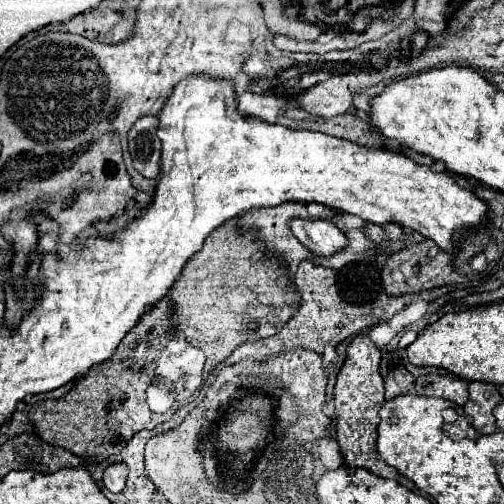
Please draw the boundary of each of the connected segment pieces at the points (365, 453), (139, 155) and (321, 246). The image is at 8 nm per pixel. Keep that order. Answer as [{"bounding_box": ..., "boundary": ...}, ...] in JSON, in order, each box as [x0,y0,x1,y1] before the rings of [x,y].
[{"bounding_box":[335,335,411,485],"boundary":[[[357,335],[347,345],[347,359],[337,373],[335,383],[335,433],[337,441],[345,459],[347,467],[363,467],[377,477],[383,479],[395,479],[397,483],[405,485],[411,483],[407,477],[399,475],[393,467],[387,467],[387,463],[381,459],[381,455],[375,449],[377,443],[377,425],[379,425],[379,409],[385,401],[383,397],[383,377],[379,373],[379,361],[381,353],[375,347],[375,343],[369,339],[369,335]]]},{"bounding_box":[129,117,159,179],"boundary":[[[157,117],[139,119],[129,131],[129,151],[135,169],[147,177],[155,179],[159,175],[159,139],[155,137]]]},{"bounding_box":[291,219,347,257],"boundary":[[[293,219],[291,231],[315,255],[329,257],[347,245],[347,237],[331,221],[325,219],[317,219],[317,221]]]}]

